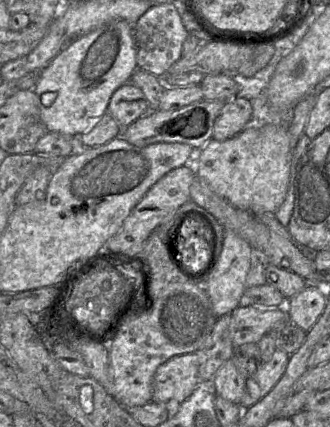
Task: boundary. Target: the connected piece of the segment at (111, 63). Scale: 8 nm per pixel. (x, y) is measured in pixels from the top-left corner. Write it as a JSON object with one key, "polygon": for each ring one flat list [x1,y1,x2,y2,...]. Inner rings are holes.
{"polygon":[[117,20,84,34,62,51,38,75,33,91,39,99,40,115,48,132,57,132,71,137,79,137,91,130,107,113,114,92,128,83,137,70,136,45,132,25]]}

